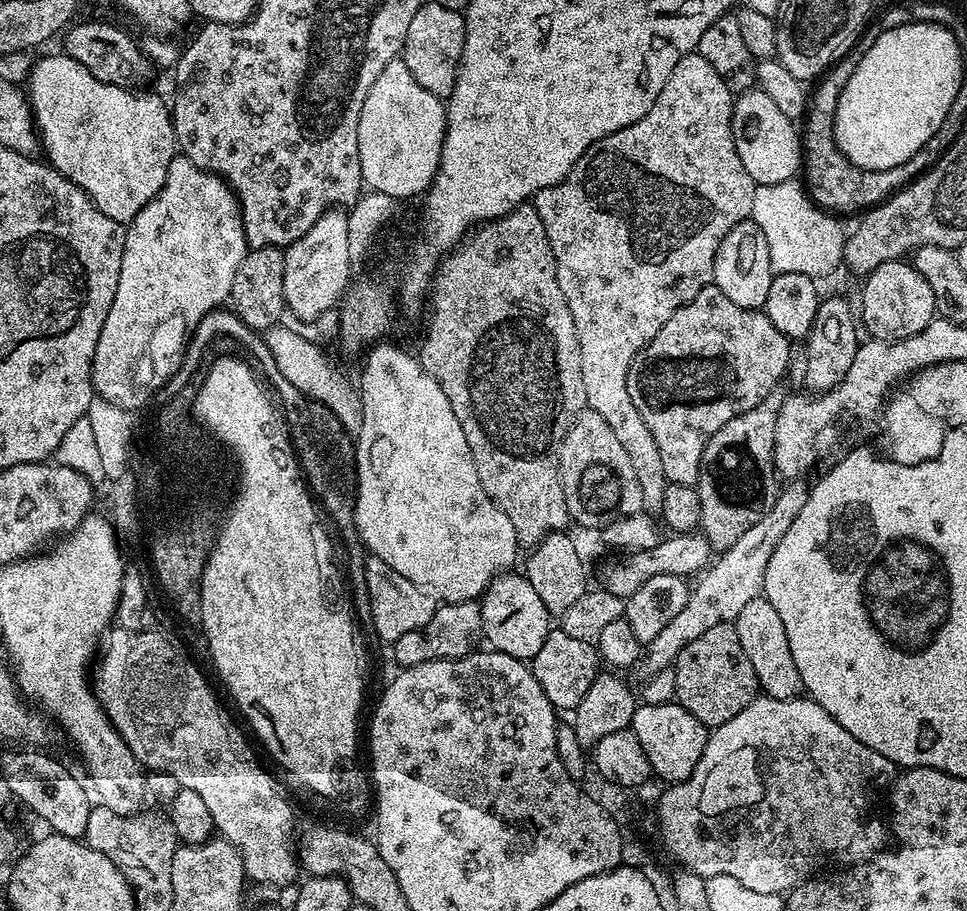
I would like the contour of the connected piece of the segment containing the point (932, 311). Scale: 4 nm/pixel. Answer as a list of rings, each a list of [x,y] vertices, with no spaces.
[[[903,259],[882,262],[872,272],[863,277],[864,289],[860,292],[860,308],[858,304],[858,316],[862,321],[862,328],[868,331],[867,335],[874,340],[905,340],[922,330],[936,316],[936,303],[934,302],[934,290],[930,290],[930,282],[918,274],[918,270],[912,267],[911,263]]]

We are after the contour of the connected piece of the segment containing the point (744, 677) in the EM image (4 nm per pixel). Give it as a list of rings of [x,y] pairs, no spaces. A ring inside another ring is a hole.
[[[735,623],[710,626],[706,634],[694,638],[694,642],[682,649],[674,667],[675,703],[690,710],[709,730],[722,726],[722,722],[730,722],[734,714],[746,710],[758,695],[754,666],[750,666],[750,658],[742,650]]]

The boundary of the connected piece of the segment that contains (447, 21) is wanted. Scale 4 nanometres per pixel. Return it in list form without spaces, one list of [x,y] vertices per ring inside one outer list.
[[[426,2],[414,14],[410,22],[410,30],[406,30],[406,42],[402,58],[410,74],[430,94],[447,98],[454,90],[454,82],[458,78],[462,46],[466,38],[466,26],[463,15],[454,9],[446,9],[436,2]]]

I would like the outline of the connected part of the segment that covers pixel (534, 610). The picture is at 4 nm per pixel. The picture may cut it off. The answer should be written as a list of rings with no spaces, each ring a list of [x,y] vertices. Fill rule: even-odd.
[[[508,570],[495,576],[484,589],[479,605],[484,623],[483,639],[486,644],[488,640],[487,647],[491,651],[510,654],[510,658],[531,662],[534,654],[542,650],[542,642],[546,642],[550,631],[550,613],[546,606],[542,606],[542,598],[538,598],[527,576],[516,570]]]

